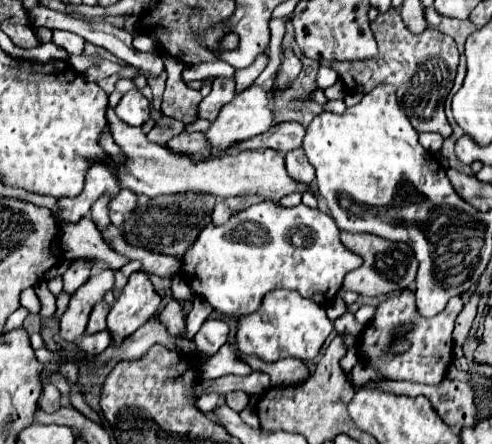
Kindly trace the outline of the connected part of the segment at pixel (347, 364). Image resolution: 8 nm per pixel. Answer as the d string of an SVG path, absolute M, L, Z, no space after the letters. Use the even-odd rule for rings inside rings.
M351 347L351 349L347 351L347 355L341 359L341 369L343 369L343 373L349 375L351 369L355 367L355 363L357 363L359 359L361 359L361 357L357 357L357 347Z

